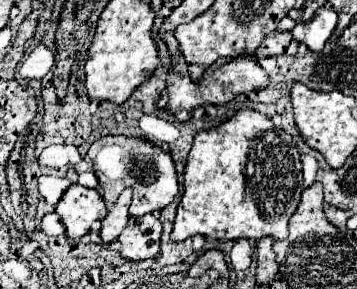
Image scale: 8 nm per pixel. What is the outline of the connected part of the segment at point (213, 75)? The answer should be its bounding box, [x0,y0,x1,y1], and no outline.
[167,57,269,121]

